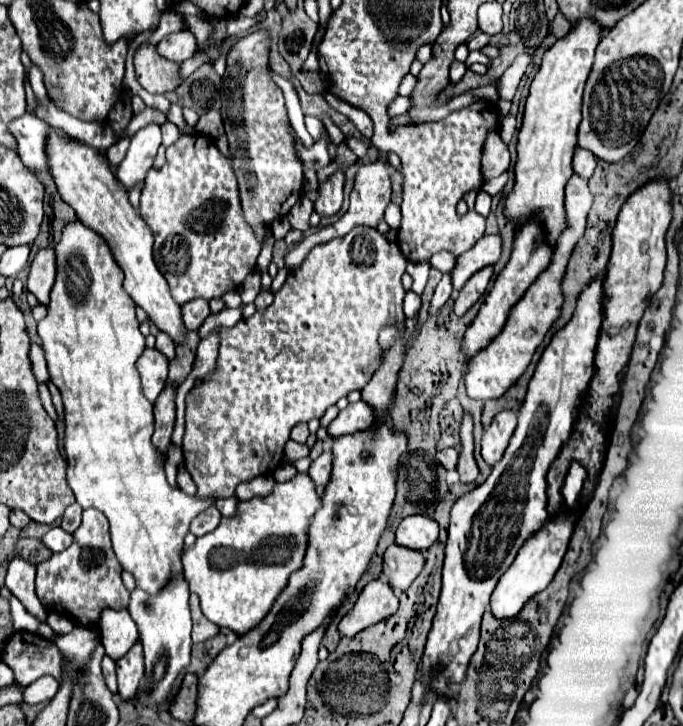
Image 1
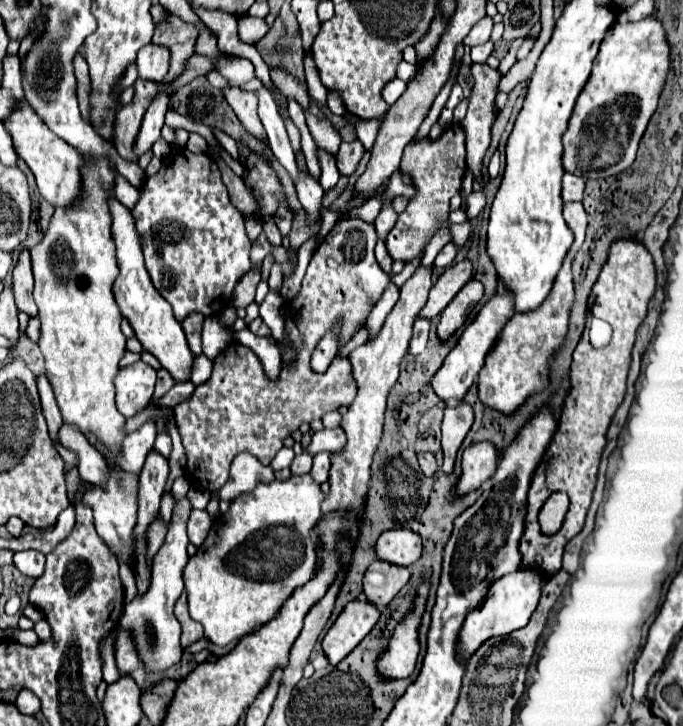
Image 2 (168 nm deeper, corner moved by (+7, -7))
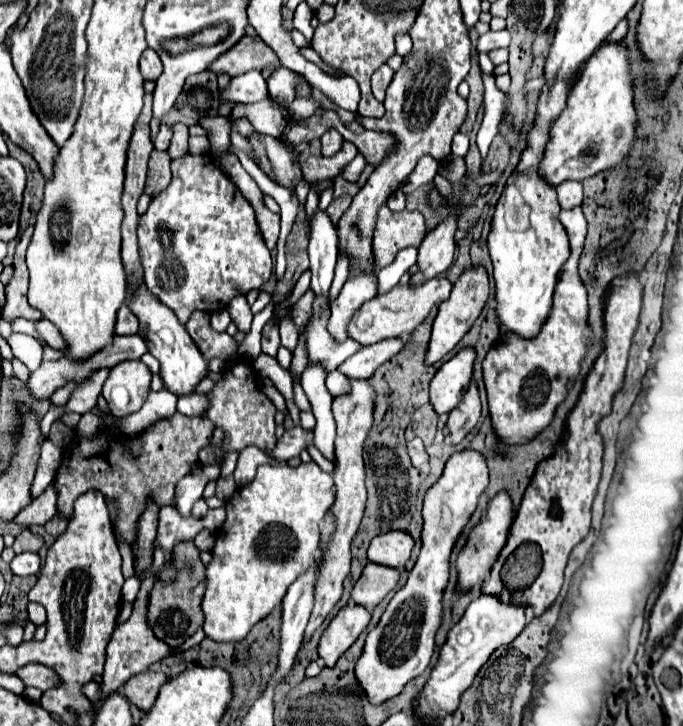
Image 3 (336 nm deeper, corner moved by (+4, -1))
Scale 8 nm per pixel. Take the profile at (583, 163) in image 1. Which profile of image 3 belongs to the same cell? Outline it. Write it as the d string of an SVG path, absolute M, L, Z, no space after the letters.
M567 180L557 188L557 198L559 198L559 206L563 210L571 210L575 206L581 206L583 200L583 186L581 182L573 182Z

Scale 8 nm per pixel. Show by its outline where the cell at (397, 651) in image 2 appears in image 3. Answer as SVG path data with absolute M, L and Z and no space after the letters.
M471 450L453 454L441 478L427 490L423 498L421 552L409 578L387 604L379 624L367 634L363 652L355 664L355 680L375 706L397 696L405 684L417 678L427 666L435 650L435 634L443 618L443 592L449 584L451 550L477 508L481 492L489 484L489 472L483 456Z

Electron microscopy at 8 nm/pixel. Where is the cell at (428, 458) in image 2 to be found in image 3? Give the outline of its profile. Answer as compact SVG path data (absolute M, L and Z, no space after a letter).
M413 438L411 442L407 442L407 452L409 452L411 464L413 464L415 468L421 468L421 466L429 460L429 456L427 456L427 452L425 452L425 446L423 446L421 438Z

